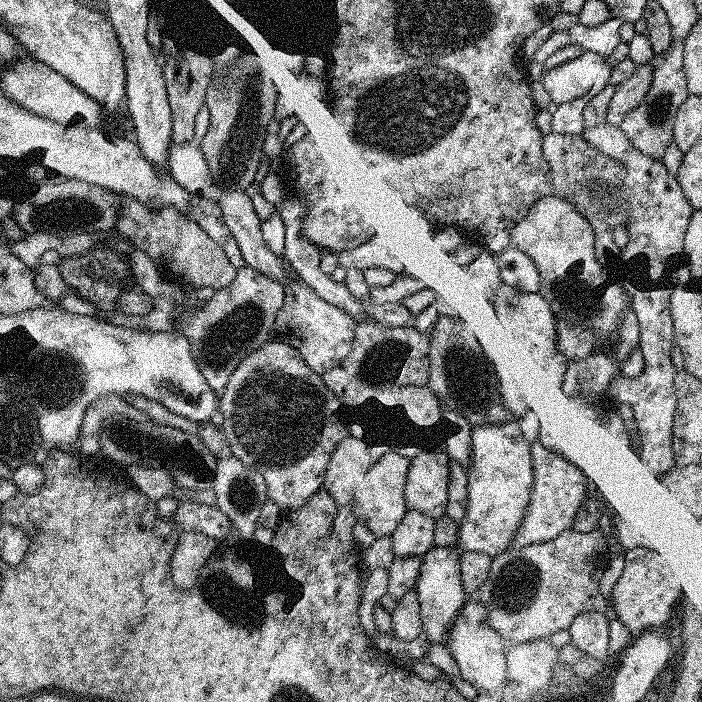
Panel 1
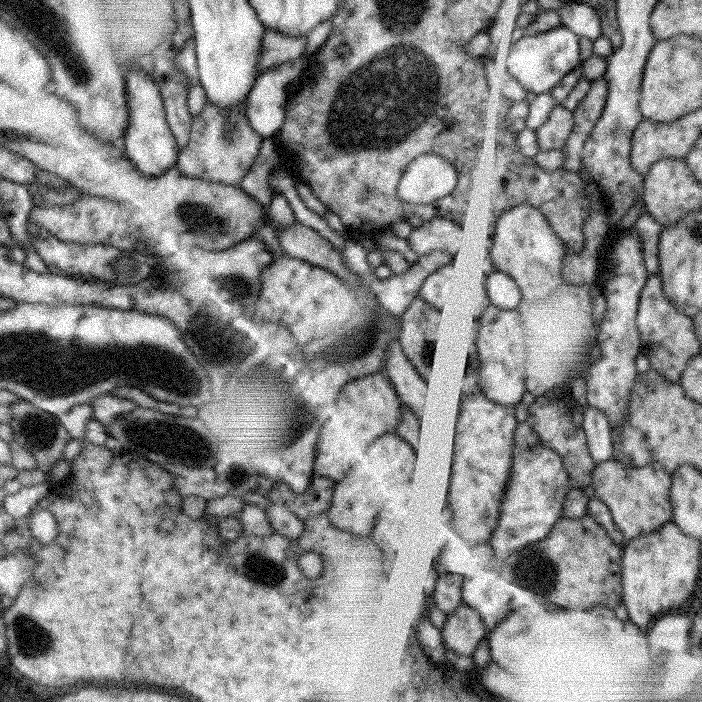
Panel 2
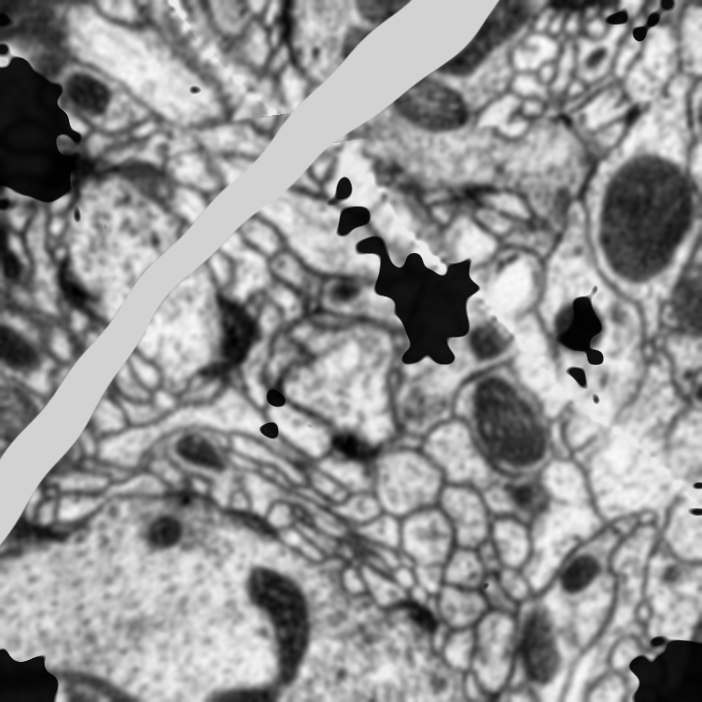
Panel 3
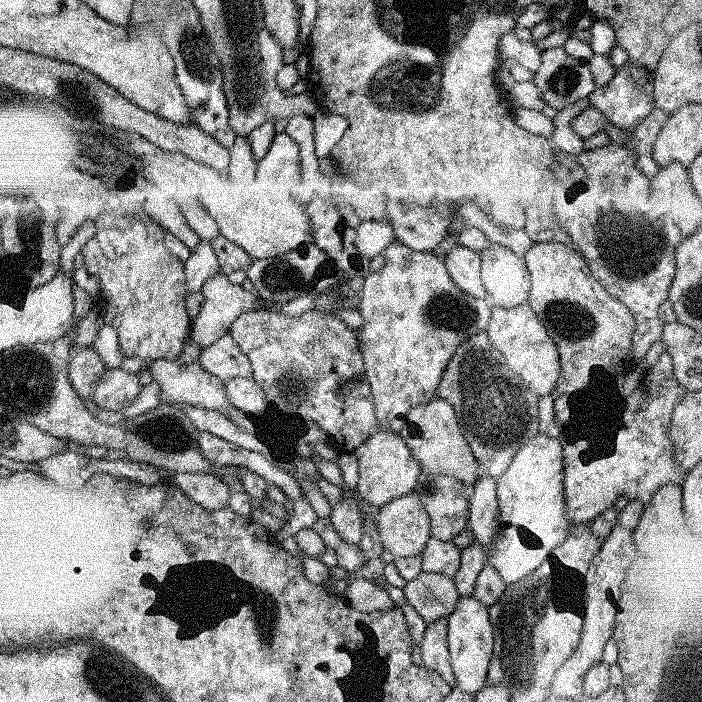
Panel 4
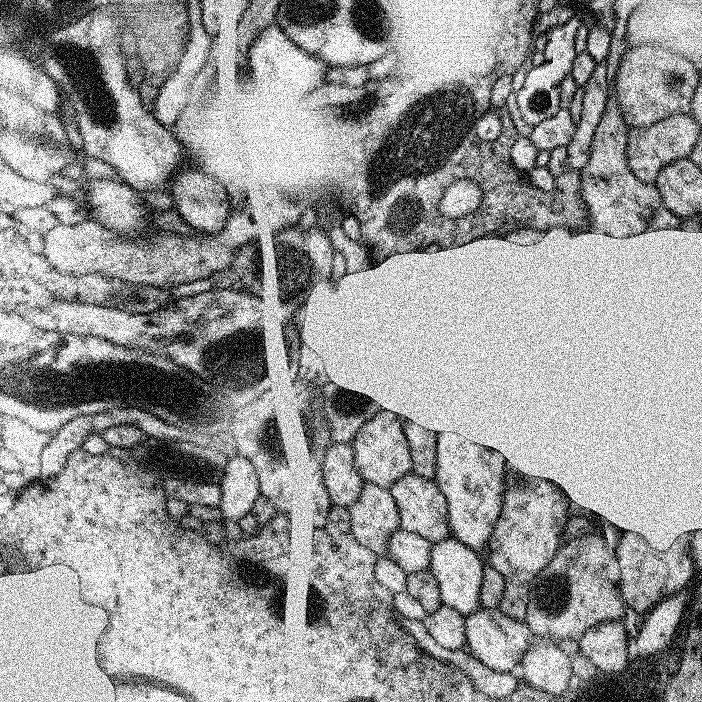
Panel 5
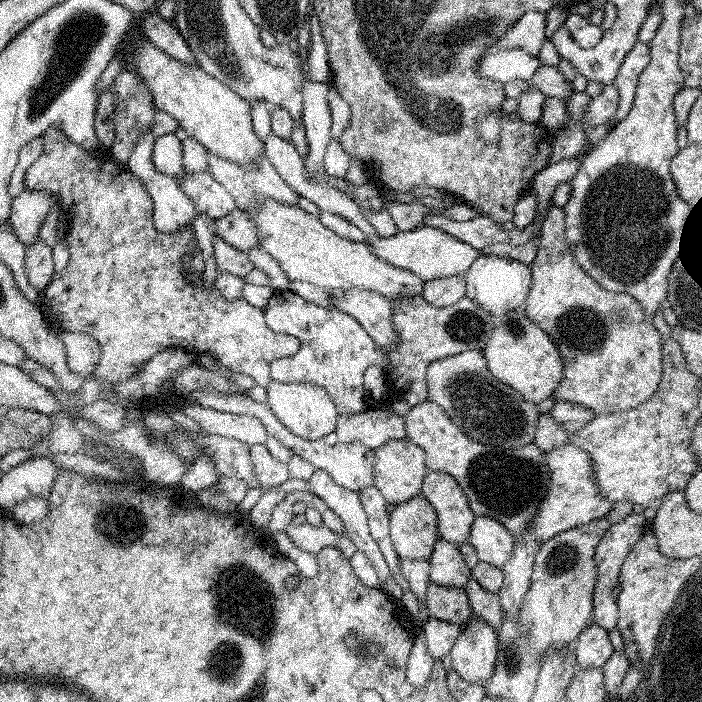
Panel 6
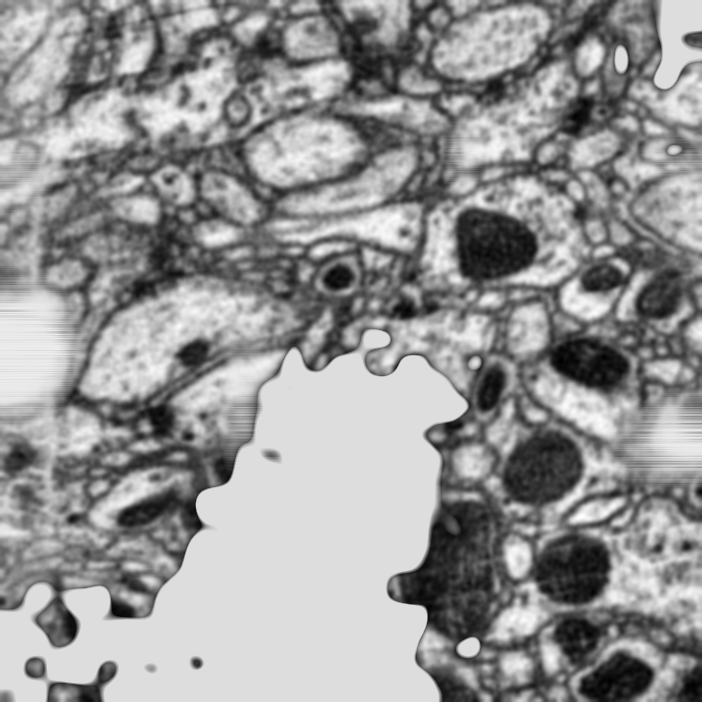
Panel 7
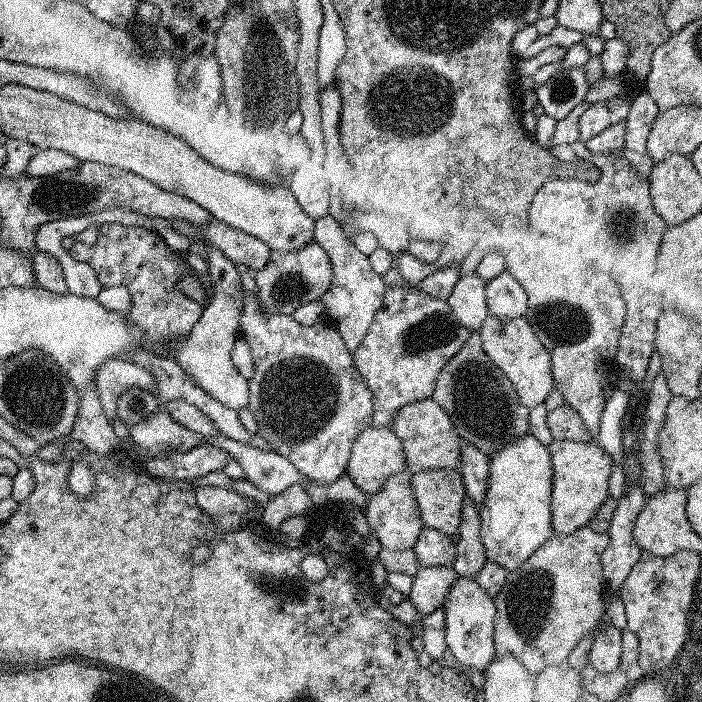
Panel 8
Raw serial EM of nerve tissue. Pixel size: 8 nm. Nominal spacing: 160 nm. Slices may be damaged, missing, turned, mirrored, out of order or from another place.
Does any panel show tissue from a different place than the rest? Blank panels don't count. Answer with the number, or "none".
7

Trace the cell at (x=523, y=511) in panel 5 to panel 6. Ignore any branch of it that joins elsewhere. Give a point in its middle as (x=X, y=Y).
(x=644, y=451)

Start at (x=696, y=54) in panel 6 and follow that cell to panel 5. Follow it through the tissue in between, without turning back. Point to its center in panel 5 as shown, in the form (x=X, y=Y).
(x=651, y=81)

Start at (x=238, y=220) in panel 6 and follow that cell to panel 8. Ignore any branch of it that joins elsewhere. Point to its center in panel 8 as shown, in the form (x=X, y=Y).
(x=25, y=203)

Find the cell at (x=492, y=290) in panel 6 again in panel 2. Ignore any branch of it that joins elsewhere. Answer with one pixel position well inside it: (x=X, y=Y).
(x=503, y=292)

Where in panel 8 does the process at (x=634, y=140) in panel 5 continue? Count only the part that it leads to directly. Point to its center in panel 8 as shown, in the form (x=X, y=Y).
(x=680, y=131)

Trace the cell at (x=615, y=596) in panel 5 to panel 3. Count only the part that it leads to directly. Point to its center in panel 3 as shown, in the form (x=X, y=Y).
(x=558, y=625)

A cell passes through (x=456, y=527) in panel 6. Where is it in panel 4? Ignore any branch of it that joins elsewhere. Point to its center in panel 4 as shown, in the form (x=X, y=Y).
(x=443, y=497)

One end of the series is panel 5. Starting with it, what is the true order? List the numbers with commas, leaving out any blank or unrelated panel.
5, 2, 1, 8, 4, 3, 6

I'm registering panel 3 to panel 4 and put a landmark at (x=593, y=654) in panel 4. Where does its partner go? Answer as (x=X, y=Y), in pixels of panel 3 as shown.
(x=623, y=620)

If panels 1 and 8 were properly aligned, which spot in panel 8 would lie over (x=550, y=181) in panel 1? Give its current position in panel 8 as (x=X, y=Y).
(x=525, y=206)

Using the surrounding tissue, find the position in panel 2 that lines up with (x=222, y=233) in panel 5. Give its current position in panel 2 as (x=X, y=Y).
(x=168, y=195)

